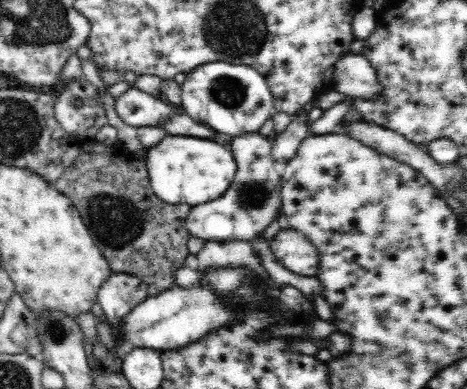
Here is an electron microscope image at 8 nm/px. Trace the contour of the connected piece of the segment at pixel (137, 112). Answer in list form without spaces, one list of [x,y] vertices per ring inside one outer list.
[[[129,89],[115,99],[117,117],[129,127],[159,127],[167,117],[177,115],[177,109],[171,107],[165,99],[147,95],[141,89]]]

